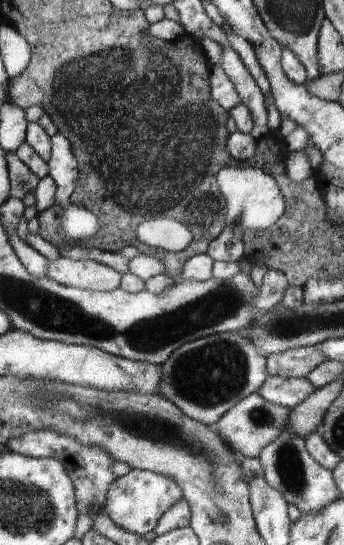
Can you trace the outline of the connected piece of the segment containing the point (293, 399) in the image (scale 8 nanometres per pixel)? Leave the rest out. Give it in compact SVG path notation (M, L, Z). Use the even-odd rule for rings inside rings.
M268 375L257 393L272 404L292 409L308 398L316 389L306 377L281 377Z

